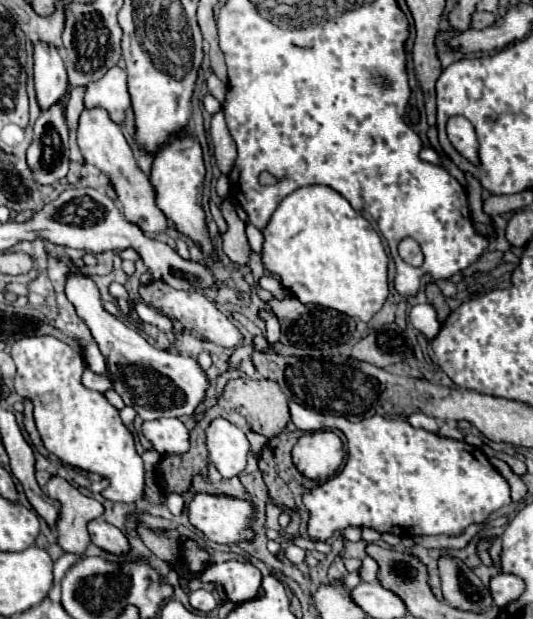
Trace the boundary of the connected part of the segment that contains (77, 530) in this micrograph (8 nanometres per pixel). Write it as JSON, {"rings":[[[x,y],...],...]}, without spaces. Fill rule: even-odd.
{"rings":[[[58,476],[50,478],[50,482],[46,484],[46,494],[60,502],[60,514],[56,522],[58,546],[62,548],[62,552],[82,556],[90,544],[86,524],[92,518],[102,516],[102,504],[94,498],[84,496],[78,488]]]}

